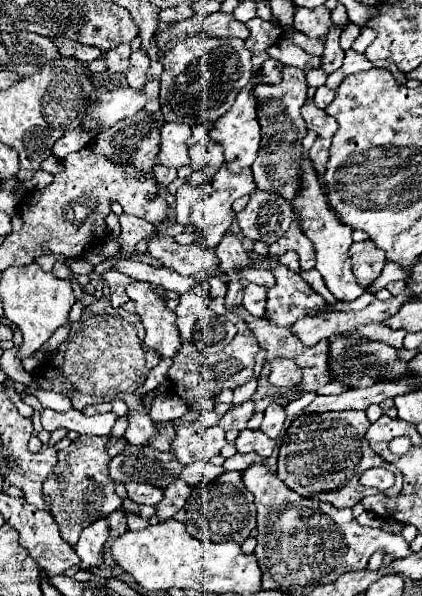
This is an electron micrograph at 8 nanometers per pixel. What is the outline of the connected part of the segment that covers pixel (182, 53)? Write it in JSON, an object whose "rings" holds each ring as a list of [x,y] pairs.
{"rings":[[[203,32],[189,34],[187,38],[175,38],[169,42],[169,48],[165,54],[159,54],[157,60],[163,64],[161,74],[161,112],[167,122],[183,122],[187,126],[195,124],[213,124],[221,114],[225,114],[239,90],[251,80],[253,76],[253,64],[251,64],[251,52],[245,48],[245,42],[239,38],[211,38]]]}

